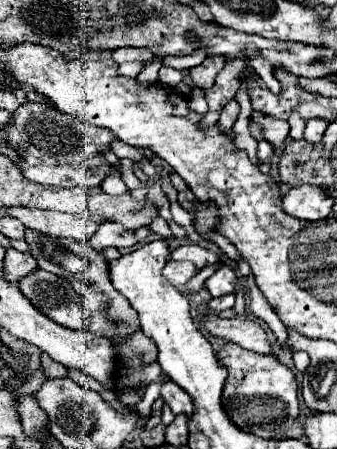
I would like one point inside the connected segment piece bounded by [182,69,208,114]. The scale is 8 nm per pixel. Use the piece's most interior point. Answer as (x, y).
(197, 103)

